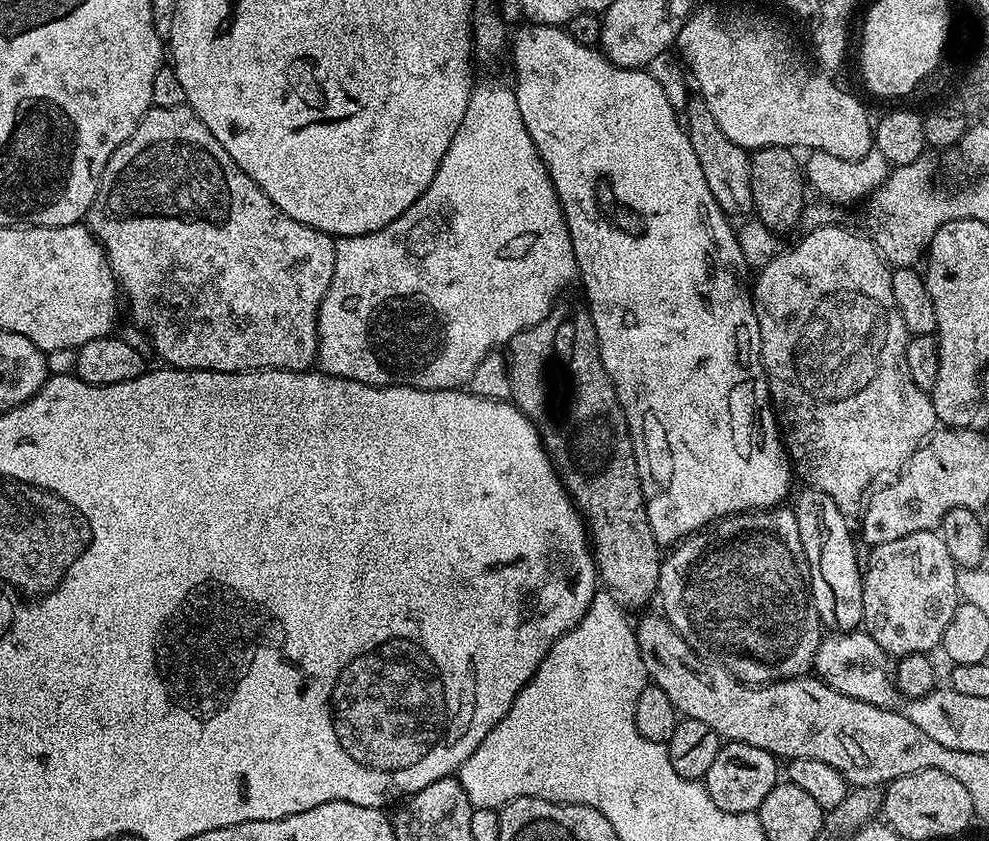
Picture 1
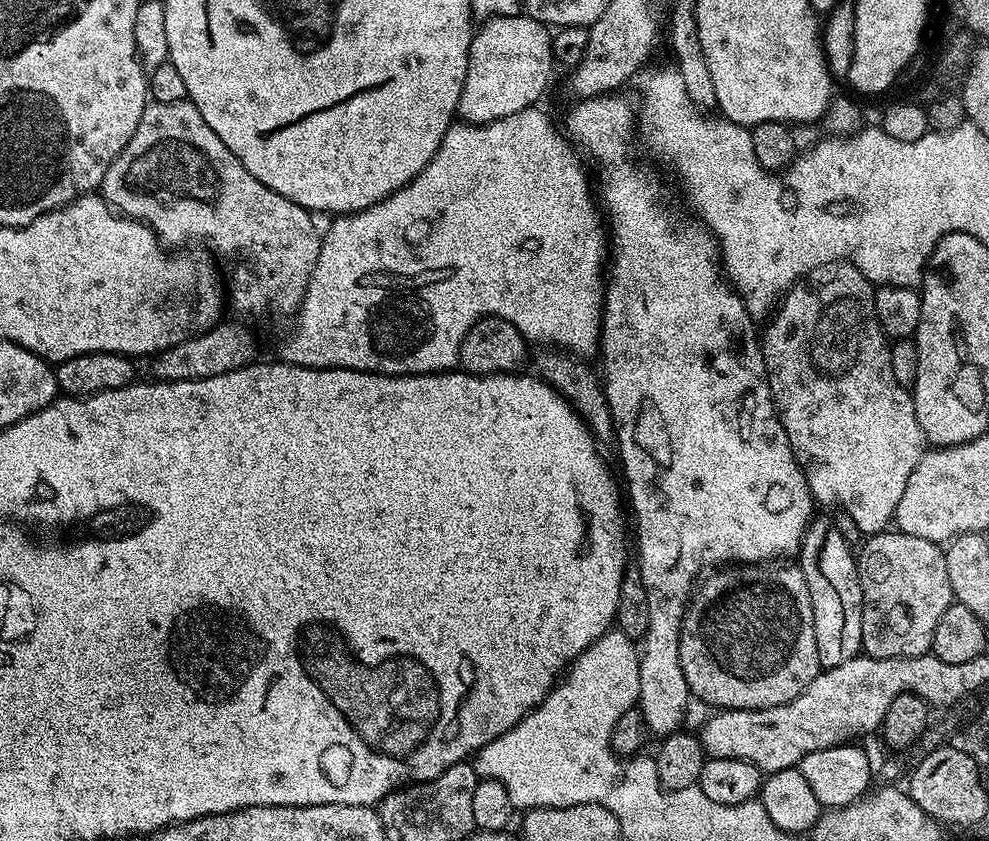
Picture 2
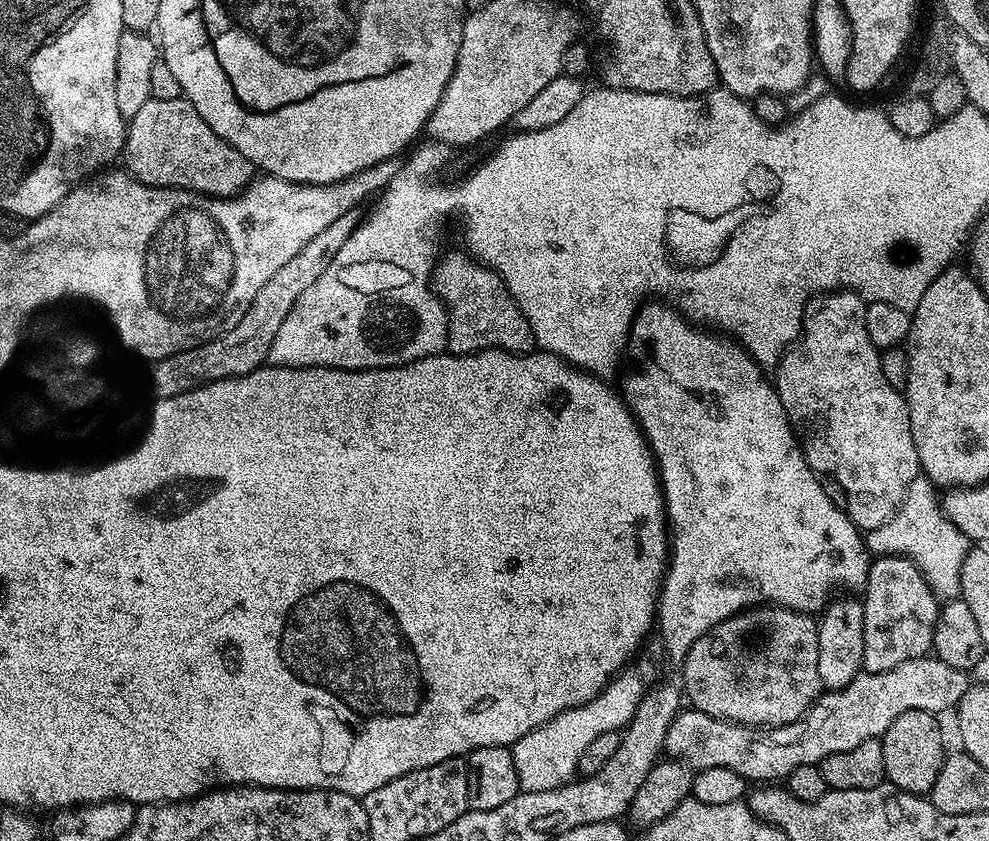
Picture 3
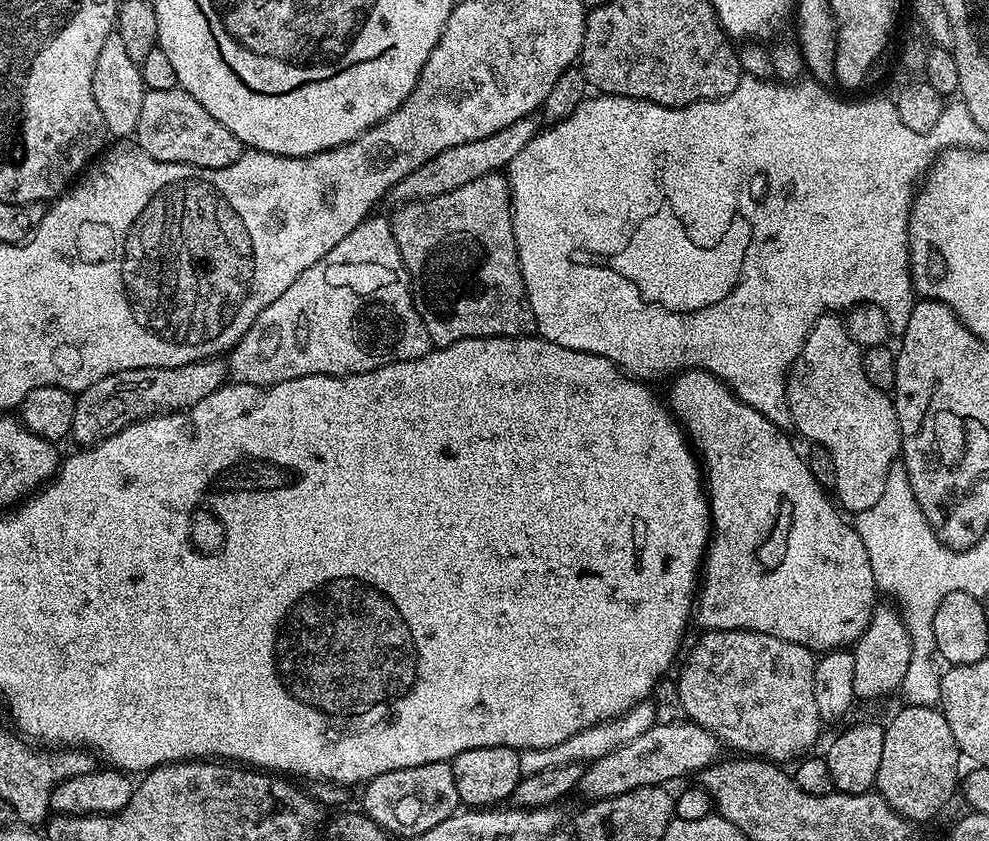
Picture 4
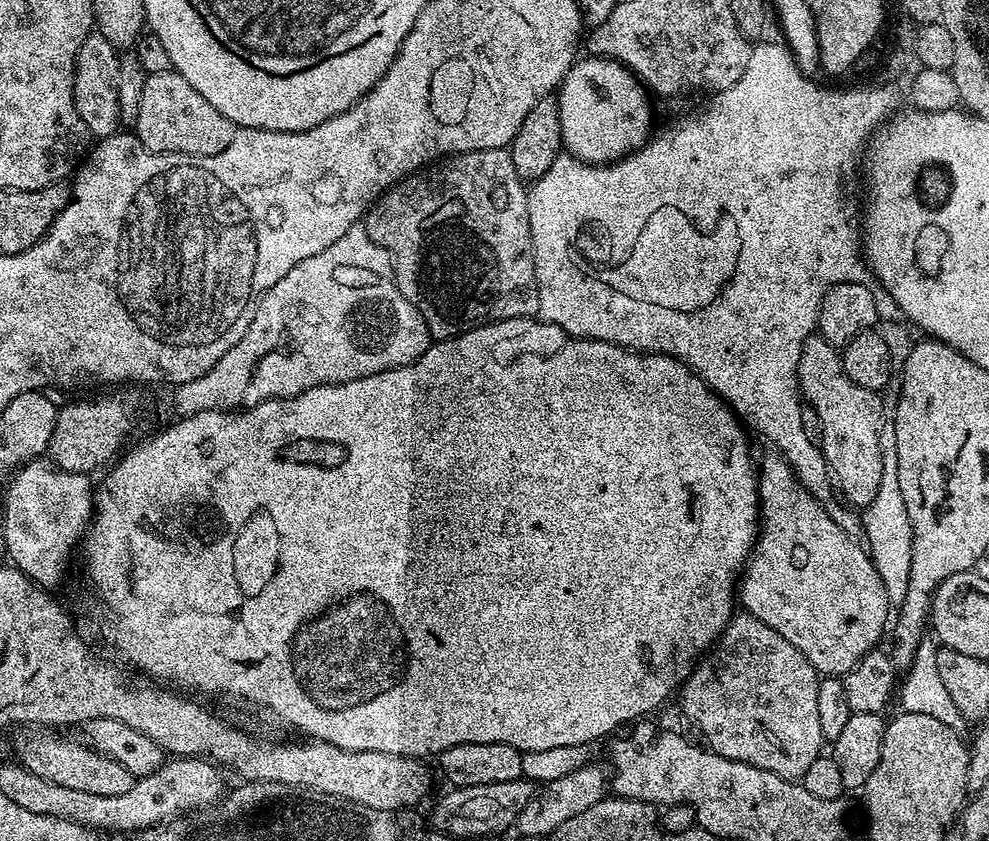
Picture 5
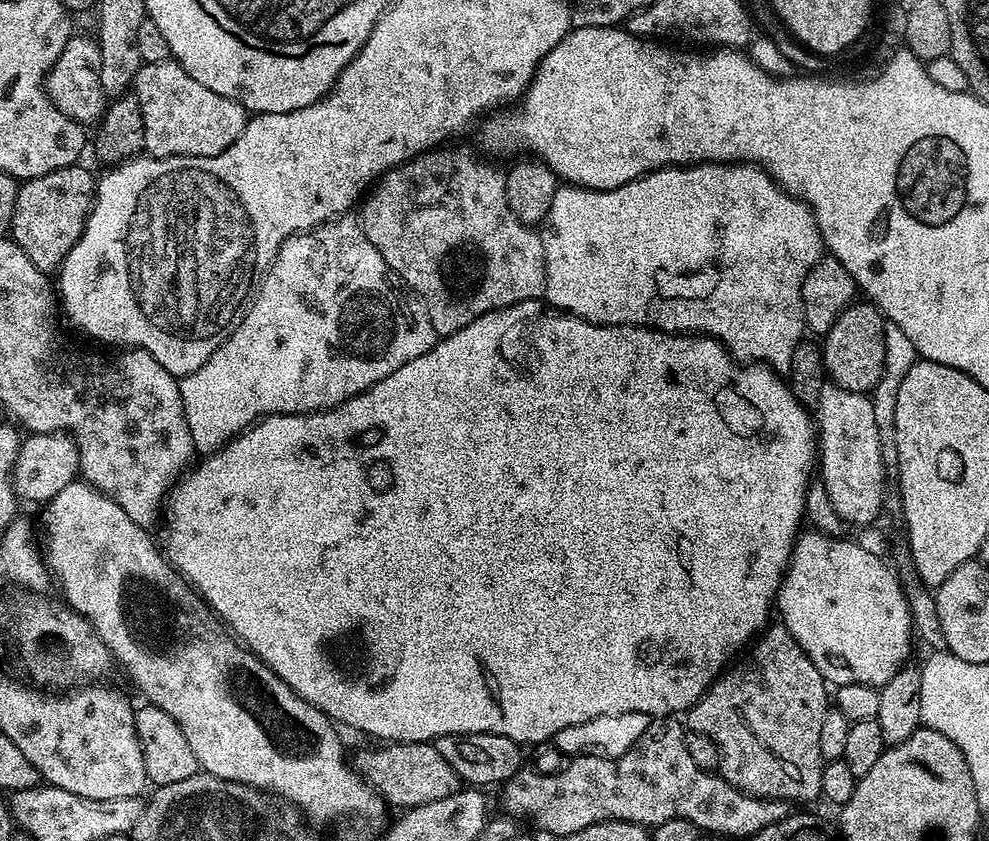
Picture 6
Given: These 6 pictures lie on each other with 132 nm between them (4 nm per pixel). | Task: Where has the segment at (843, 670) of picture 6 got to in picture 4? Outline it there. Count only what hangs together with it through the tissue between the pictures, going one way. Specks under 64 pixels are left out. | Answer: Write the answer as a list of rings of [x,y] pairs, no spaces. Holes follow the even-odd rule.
[[[692,368],[689,372],[679,373],[671,381],[672,389],[666,395],[666,404],[678,417],[686,429],[686,435],[694,445],[703,471],[706,473],[706,491],[708,494],[708,510],[712,513],[714,535],[709,539],[708,551],[702,565],[702,579],[698,584],[698,595],[694,601],[694,620],[701,624],[701,629],[717,632],[761,632],[774,638],[782,638],[786,642],[794,642],[803,648],[809,648],[813,654],[835,652],[855,645],[859,636],[868,628],[872,611],[878,607],[878,589],[874,582],[874,570],[870,570],[870,558],[866,558],[866,546],[862,546],[862,538],[858,538],[855,527],[843,520],[841,509],[834,503],[833,497],[824,493],[822,485],[816,481],[812,468],[800,457],[798,449],[792,445],[789,433],[780,428],[770,418],[758,414],[746,402],[742,402],[732,394],[732,389],[722,383],[717,376],[704,371],[703,368]]]

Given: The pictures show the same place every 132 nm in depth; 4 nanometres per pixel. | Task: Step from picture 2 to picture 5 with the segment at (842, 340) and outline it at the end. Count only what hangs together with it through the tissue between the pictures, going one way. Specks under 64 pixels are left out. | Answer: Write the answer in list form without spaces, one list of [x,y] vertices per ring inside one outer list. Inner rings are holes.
[[[819,334],[808,336],[802,346],[798,378],[801,397],[809,409],[816,408],[816,416],[820,419],[818,440],[826,462],[832,468],[839,495],[857,509],[867,508],[870,502],[874,502],[882,478],[882,450],[878,450],[881,397],[870,389],[855,385],[847,377],[841,353]]]

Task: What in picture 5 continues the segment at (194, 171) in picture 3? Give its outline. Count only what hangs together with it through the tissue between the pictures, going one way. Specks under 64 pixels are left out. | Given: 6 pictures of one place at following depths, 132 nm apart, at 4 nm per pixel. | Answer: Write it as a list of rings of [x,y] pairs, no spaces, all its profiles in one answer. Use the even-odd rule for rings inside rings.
[[[173,70],[162,74],[148,74],[142,86],[142,106],[138,106],[138,118],[134,125],[144,147],[150,152],[177,152],[187,156],[213,156],[222,154],[230,146],[238,125],[226,114],[214,110],[186,78]]]

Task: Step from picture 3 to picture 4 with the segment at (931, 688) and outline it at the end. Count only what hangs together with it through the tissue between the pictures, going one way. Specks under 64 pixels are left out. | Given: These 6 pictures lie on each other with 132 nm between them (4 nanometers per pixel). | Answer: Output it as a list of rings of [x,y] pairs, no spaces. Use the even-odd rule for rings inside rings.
[[[658,722],[653,728],[646,730],[646,734],[638,734],[638,738],[634,738],[626,746],[615,748],[610,754],[591,761],[585,767],[580,779],[579,795],[584,795],[585,801],[591,802],[593,800],[605,800],[618,794],[626,794],[630,790],[638,790],[646,786],[668,786],[671,785],[671,780],[680,780],[683,776],[690,775],[691,772],[699,774],[704,769],[709,768],[711,764],[717,763],[722,756],[720,741],[711,736],[702,726],[691,722],[683,723],[664,724],[664,722]]]

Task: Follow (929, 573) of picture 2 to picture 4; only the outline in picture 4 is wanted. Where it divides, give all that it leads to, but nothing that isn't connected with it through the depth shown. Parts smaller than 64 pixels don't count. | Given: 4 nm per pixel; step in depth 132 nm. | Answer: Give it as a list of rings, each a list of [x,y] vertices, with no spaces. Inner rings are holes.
[[[881,603],[872,611],[868,628],[851,649],[854,658],[854,694],[857,701],[876,700],[903,685],[906,666],[910,666],[910,634],[899,607]]]

